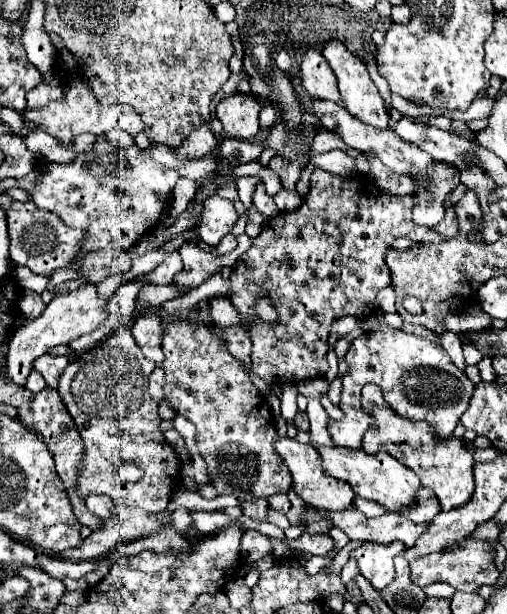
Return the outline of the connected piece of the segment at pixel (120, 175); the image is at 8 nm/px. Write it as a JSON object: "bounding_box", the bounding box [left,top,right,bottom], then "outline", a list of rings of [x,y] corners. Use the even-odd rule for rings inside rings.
{"bounding_box":[29,140,217,252],"outline":[[[101,140],[93,144],[91,152],[81,152],[77,158],[69,164],[55,164],[47,162],[43,164],[37,174],[37,184],[33,190],[29,190],[31,202],[39,206],[41,210],[49,210],[57,214],[67,226],[79,228],[83,232],[89,232],[89,238],[83,242],[85,252],[93,250],[129,250],[145,232],[149,232],[153,226],[159,224],[163,210],[167,208],[169,194],[173,186],[177,184],[177,178],[187,176],[201,184],[203,180],[211,178],[217,170],[217,158],[213,154],[205,154],[201,158],[187,158],[175,154],[169,146],[151,144],[149,148],[129,146],[129,148],[117,148],[109,140]]]}

